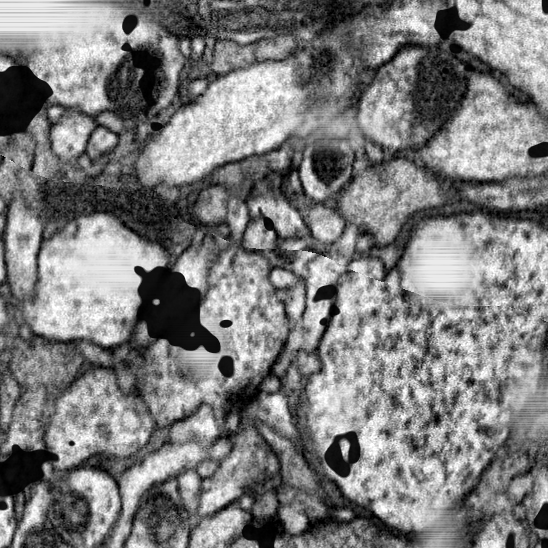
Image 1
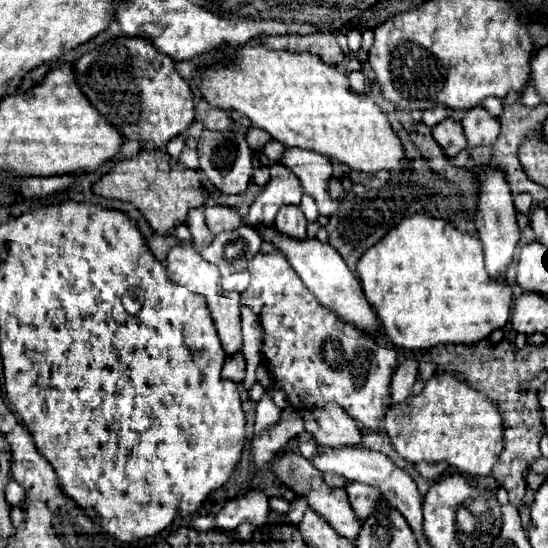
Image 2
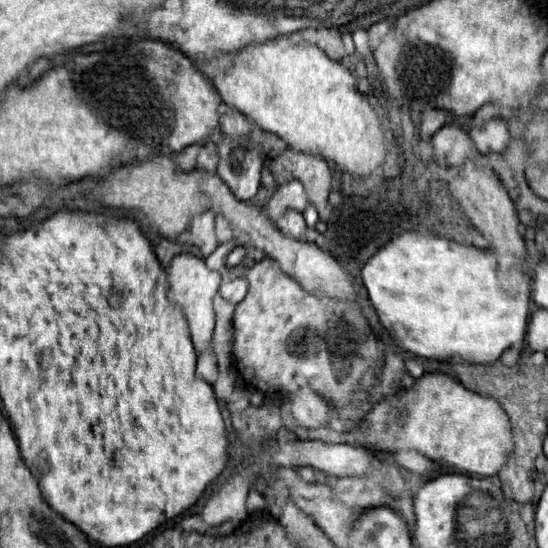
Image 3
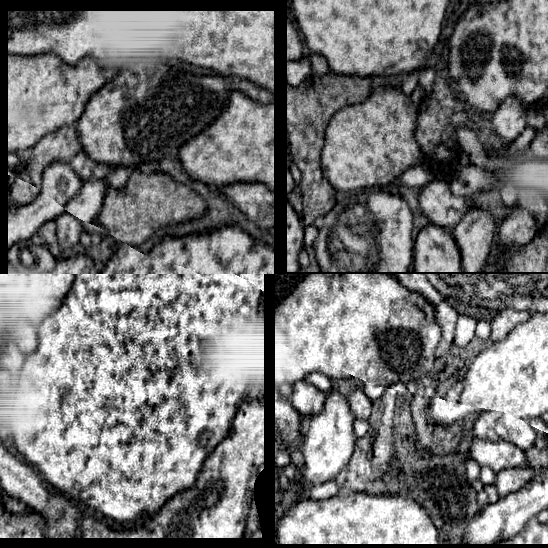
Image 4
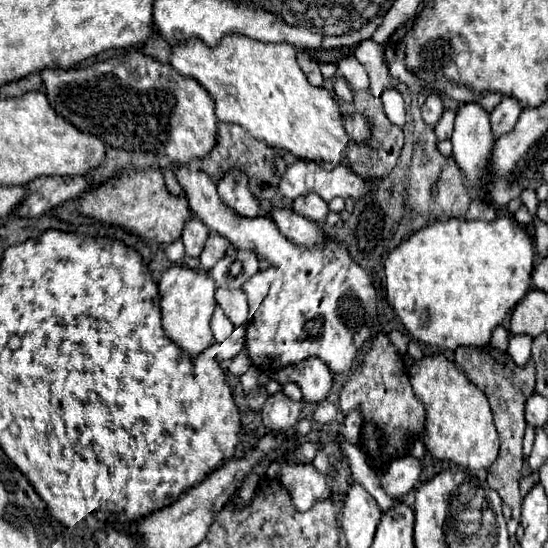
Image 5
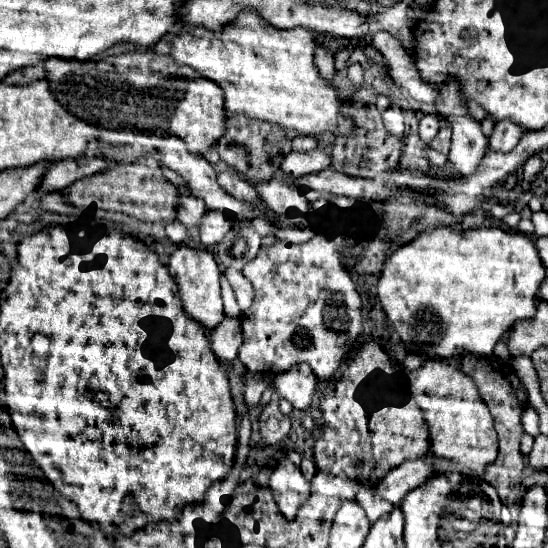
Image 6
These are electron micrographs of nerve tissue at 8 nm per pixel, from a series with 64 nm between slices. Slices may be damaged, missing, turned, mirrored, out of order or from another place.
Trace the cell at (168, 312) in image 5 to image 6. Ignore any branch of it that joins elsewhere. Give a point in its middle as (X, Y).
(198, 275)

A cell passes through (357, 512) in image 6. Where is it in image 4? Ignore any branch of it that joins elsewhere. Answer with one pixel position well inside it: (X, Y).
(474, 235)

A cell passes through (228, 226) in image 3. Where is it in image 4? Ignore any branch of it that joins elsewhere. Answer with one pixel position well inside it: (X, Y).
(47, 234)

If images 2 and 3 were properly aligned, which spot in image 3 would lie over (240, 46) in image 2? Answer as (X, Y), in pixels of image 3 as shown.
(256, 47)

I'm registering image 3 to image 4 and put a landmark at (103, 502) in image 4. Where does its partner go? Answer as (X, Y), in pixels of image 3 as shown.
(143, 525)

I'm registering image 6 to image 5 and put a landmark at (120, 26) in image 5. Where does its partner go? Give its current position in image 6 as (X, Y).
(132, 19)

